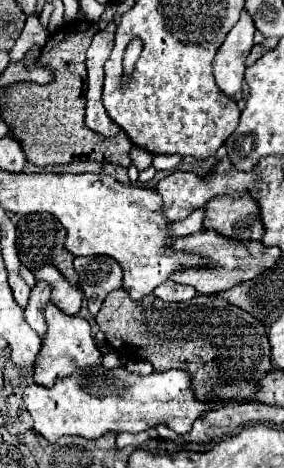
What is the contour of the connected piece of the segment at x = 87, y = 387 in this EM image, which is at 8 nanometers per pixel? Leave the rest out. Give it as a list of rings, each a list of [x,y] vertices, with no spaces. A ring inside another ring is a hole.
[[[97,365],[95,369],[87,369],[87,371],[77,371],[71,377],[65,377],[63,381],[57,381],[51,389],[43,387],[43,385],[29,385],[23,393],[25,399],[25,407],[31,413],[33,421],[35,421],[35,431],[41,433],[47,441],[57,441],[63,435],[81,435],[85,439],[97,439],[101,435],[105,435],[107,431],[129,431],[129,433],[139,433],[139,431],[147,431],[155,425],[167,425],[173,431],[185,435],[191,431],[191,425],[197,417],[201,417],[205,411],[213,409],[211,401],[199,401],[191,389],[189,389],[191,381],[189,375],[185,371],[165,371],[165,373],[149,373],[145,377],[141,375],[131,375],[125,367],[117,367],[117,369],[103,369],[101,365]]]

